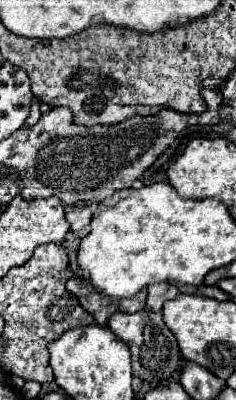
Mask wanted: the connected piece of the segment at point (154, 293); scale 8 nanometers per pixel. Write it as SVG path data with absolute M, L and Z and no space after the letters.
M160 282L160 284L154 284L154 286L148 286L148 300L146 300L146 306L150 310L162 310L162 304L166 300L172 300L178 296L178 288L172 286L170 282Z

